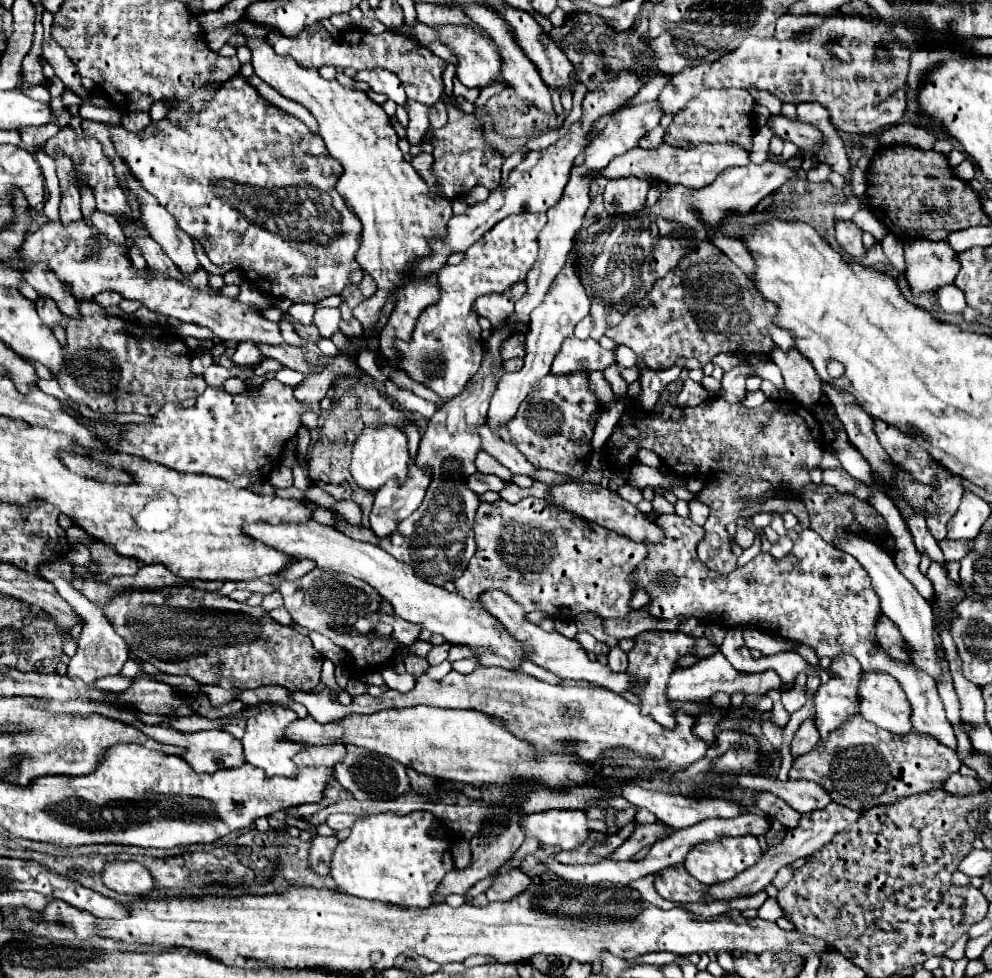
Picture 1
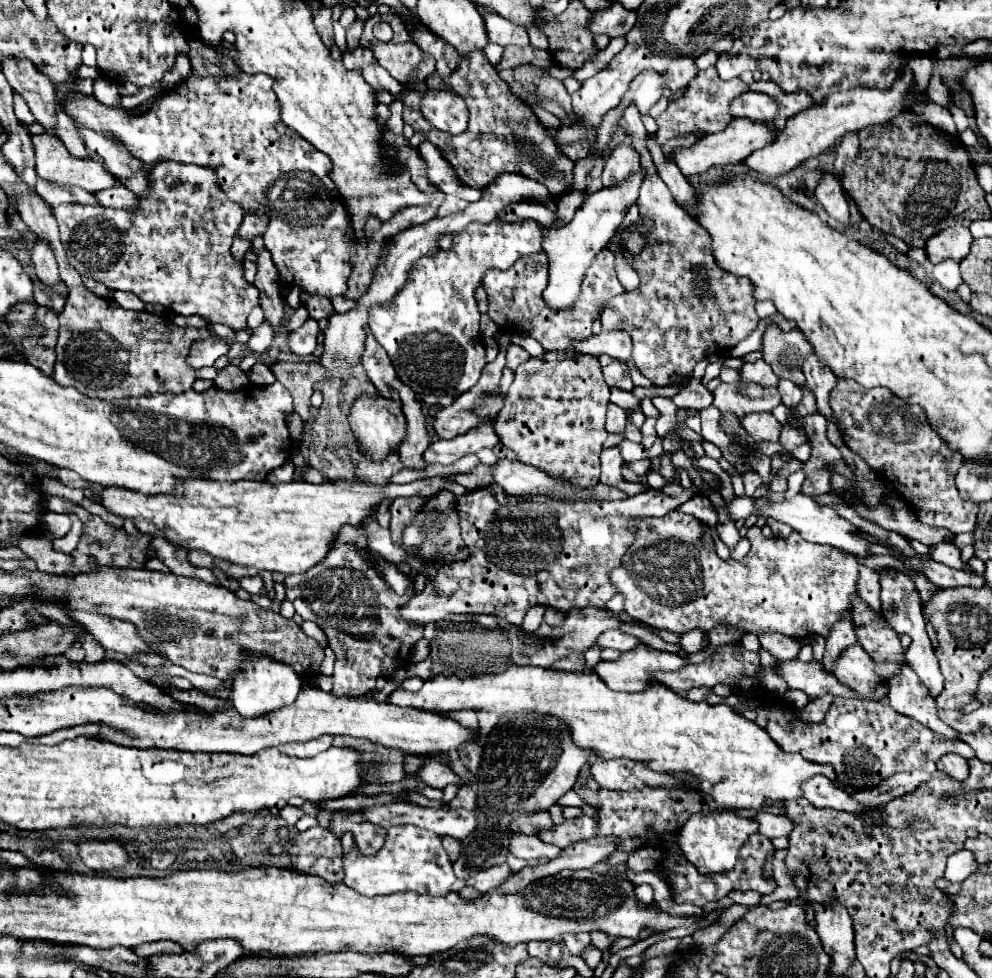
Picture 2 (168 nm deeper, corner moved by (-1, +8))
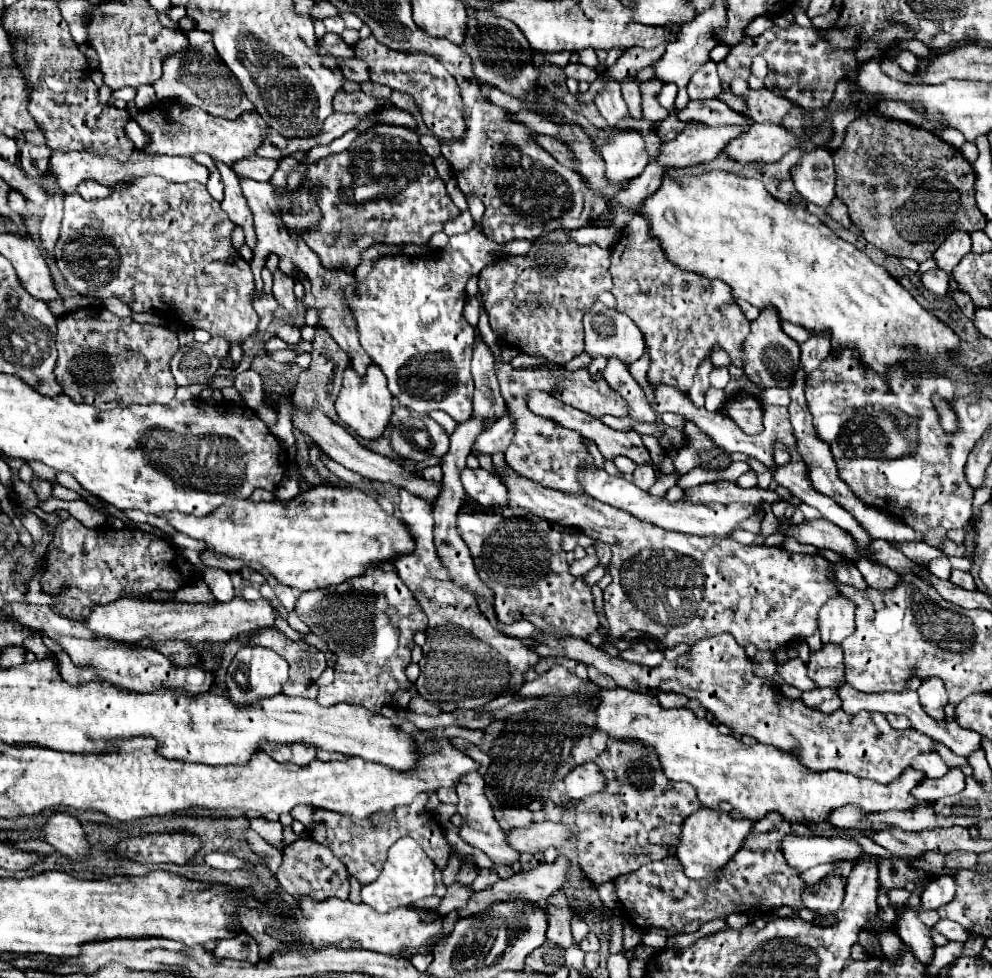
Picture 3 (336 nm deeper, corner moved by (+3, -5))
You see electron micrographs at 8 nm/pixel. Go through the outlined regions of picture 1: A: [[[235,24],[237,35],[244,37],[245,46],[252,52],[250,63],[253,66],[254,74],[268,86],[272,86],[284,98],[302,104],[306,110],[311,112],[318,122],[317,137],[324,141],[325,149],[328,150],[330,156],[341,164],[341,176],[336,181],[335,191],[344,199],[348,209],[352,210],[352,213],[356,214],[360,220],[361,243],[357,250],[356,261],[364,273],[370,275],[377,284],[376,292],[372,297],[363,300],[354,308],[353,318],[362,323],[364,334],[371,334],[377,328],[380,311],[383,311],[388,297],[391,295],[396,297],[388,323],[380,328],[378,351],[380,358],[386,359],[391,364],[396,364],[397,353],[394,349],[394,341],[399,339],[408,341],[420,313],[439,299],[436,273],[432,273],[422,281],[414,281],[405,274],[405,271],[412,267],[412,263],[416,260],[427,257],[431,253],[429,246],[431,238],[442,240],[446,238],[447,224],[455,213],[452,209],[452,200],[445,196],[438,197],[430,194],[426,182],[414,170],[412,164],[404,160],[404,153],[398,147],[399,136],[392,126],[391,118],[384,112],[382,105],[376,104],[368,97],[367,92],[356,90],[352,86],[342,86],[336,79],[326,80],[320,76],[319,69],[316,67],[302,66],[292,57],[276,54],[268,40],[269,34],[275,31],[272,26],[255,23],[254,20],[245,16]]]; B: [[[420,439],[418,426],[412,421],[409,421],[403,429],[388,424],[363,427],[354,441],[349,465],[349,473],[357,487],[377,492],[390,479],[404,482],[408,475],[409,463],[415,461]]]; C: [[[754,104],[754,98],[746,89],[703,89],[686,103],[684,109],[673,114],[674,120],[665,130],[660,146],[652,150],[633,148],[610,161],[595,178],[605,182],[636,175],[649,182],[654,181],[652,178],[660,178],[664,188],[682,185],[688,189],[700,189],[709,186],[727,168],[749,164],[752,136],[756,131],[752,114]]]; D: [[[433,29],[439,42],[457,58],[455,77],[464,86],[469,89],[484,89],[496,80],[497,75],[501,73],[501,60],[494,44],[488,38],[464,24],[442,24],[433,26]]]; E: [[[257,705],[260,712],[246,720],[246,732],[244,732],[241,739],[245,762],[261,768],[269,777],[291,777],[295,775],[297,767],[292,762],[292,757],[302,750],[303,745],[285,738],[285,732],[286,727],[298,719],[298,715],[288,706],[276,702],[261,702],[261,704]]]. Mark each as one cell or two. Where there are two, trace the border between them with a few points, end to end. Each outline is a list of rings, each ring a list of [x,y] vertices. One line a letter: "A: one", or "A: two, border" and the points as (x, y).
A: one
B: two, border (403, 429), (408, 442), (408, 455), (412, 461)
C: two, border (663, 142), (666, 141), (678, 146), (696, 146), (703, 142), (735, 141), (749, 152)
D: one
E: one

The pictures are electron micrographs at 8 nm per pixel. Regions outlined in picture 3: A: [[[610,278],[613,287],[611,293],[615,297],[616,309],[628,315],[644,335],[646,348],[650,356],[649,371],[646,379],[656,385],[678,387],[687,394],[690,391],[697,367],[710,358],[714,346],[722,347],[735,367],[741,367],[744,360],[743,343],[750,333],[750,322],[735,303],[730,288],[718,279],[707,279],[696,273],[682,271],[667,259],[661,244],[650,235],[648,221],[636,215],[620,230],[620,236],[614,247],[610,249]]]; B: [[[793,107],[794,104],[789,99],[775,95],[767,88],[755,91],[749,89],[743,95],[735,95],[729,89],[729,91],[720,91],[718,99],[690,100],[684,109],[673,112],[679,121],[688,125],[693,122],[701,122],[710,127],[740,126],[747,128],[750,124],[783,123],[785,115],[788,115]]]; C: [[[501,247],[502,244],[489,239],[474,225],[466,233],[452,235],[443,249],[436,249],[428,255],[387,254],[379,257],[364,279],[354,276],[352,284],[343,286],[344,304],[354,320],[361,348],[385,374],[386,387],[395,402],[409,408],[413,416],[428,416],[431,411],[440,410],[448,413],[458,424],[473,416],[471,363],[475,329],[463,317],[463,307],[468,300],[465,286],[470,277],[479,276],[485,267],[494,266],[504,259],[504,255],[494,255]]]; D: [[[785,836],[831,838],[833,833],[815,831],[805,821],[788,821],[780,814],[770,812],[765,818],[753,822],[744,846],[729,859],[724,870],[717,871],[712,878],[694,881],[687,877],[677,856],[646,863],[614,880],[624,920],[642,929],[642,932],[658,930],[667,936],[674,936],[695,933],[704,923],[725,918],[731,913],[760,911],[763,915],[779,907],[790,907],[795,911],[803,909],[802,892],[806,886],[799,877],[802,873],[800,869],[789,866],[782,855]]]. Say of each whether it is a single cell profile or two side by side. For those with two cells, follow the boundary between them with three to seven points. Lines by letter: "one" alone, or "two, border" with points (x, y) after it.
A: one
B: two, border (718, 99), (736, 112), (739, 112), (749, 124)
C: one
D: one

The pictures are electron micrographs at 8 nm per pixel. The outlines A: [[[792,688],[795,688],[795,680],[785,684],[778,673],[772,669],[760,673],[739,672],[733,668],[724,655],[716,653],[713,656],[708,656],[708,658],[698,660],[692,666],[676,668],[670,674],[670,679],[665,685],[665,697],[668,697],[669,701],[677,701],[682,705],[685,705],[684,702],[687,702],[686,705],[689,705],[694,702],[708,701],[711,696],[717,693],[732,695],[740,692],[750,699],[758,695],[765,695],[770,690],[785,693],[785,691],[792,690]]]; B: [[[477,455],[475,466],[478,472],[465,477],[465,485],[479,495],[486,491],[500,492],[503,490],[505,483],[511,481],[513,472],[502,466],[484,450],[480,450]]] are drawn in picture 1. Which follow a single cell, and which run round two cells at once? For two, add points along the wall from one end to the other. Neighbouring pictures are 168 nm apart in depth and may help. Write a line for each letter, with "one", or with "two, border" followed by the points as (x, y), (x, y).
A: one
B: two, border (478, 471), (496, 475), (505, 482)

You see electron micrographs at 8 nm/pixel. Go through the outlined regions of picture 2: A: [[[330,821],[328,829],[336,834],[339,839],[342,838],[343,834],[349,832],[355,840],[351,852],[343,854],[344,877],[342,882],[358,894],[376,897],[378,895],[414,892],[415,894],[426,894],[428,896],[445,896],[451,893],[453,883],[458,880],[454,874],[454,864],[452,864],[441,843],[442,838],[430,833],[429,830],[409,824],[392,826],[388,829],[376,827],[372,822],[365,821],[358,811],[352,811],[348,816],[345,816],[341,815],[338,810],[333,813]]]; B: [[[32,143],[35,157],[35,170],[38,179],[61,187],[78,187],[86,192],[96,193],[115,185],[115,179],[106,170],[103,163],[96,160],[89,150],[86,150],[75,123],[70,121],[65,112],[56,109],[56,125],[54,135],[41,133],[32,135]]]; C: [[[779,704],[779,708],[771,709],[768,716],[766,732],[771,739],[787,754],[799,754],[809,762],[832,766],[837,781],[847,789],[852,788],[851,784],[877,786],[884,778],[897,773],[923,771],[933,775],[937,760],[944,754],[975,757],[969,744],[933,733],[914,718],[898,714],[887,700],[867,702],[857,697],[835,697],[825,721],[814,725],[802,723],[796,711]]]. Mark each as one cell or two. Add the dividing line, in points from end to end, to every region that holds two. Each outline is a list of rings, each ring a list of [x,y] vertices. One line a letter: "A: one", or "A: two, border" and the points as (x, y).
A: two, border (386, 829), (384, 842), (372, 854), (363, 853), (355, 844)
B: two, border (54, 135), (60, 139), (72, 155), (79, 158), (93, 157)
C: one

